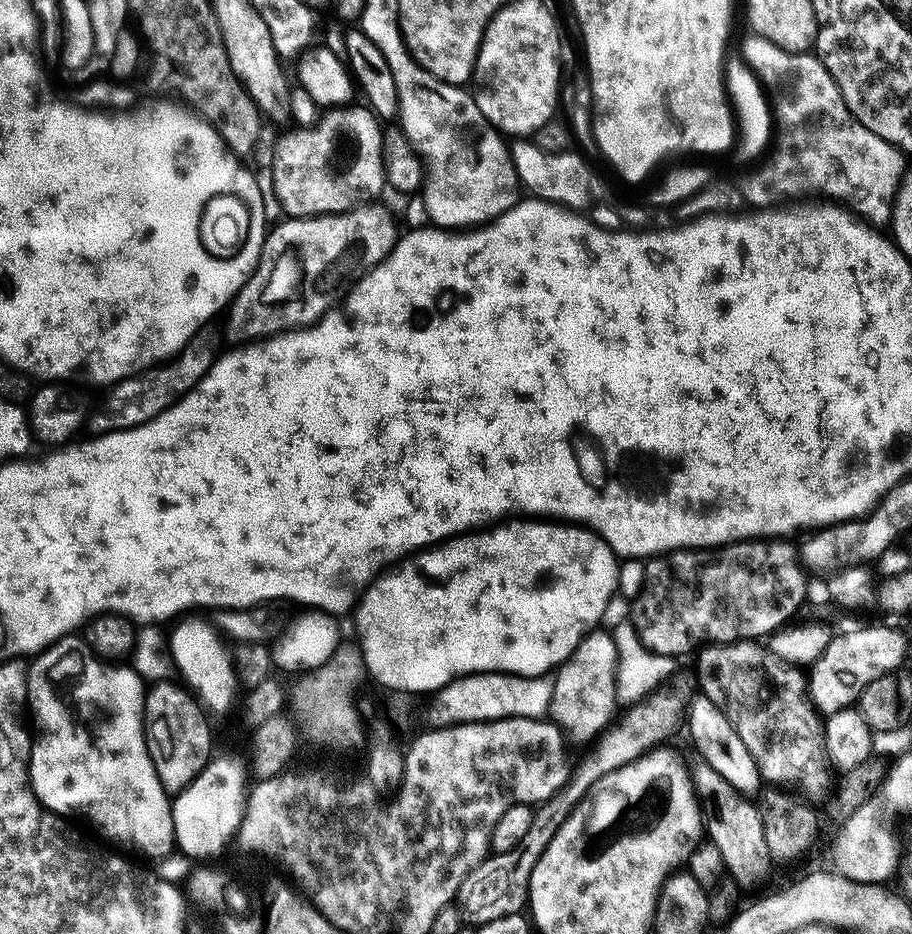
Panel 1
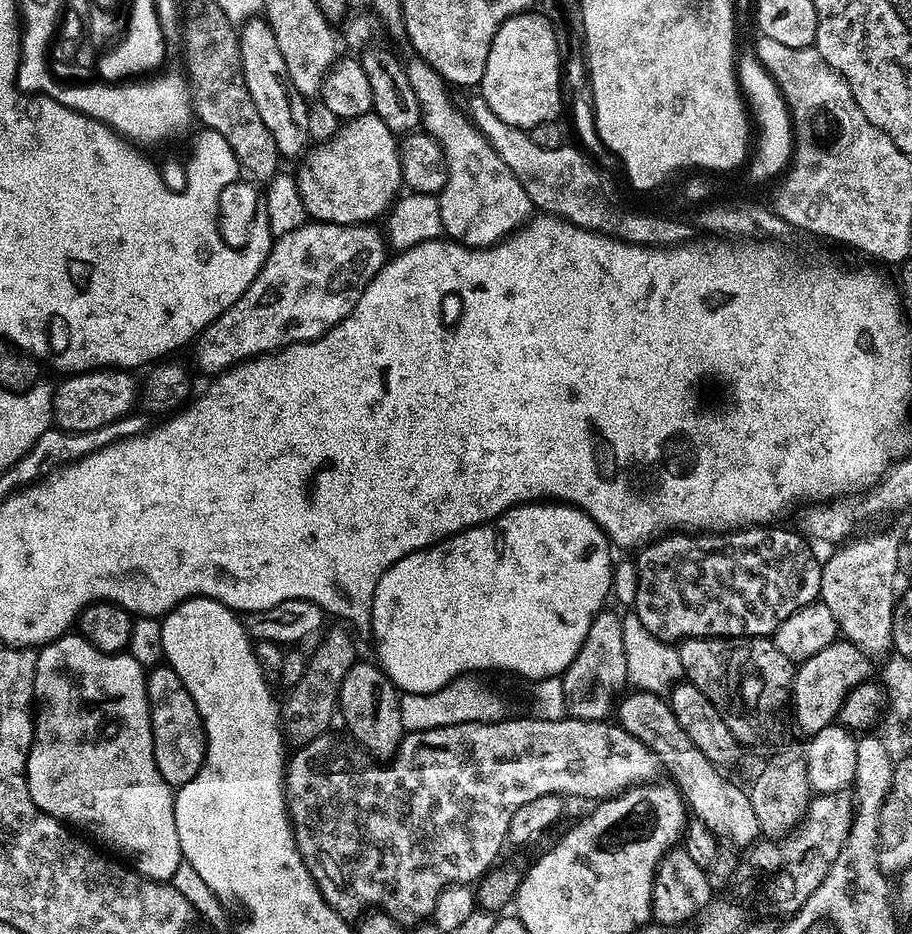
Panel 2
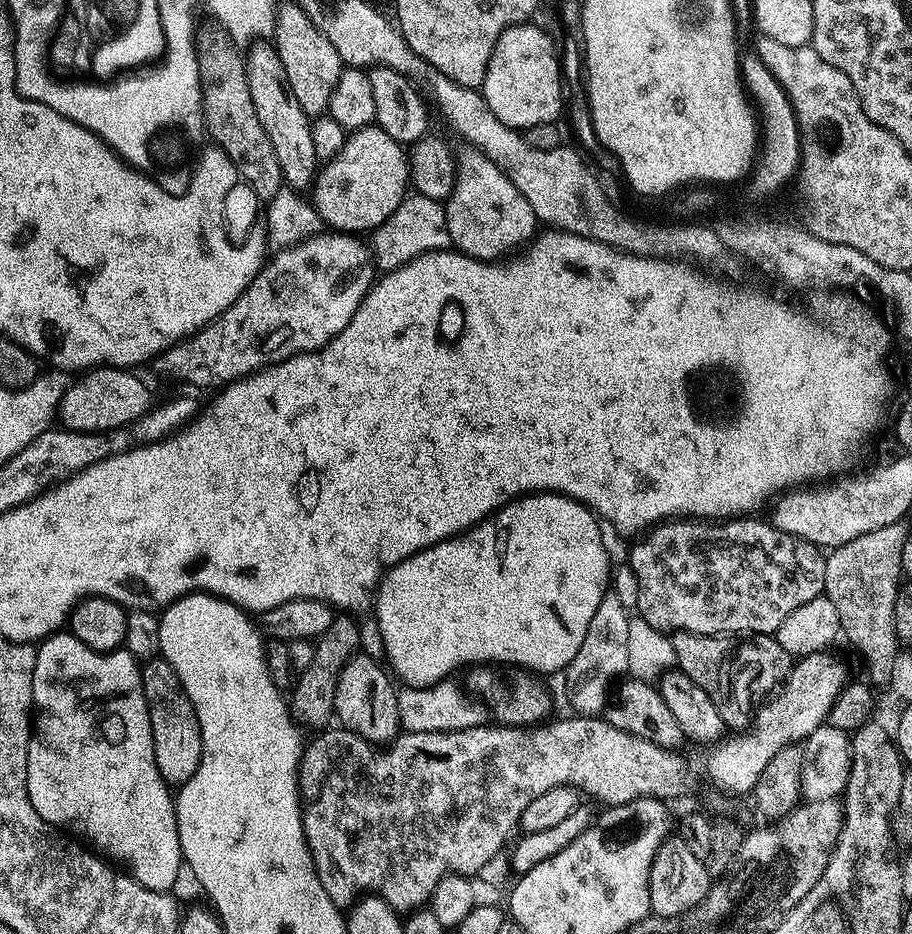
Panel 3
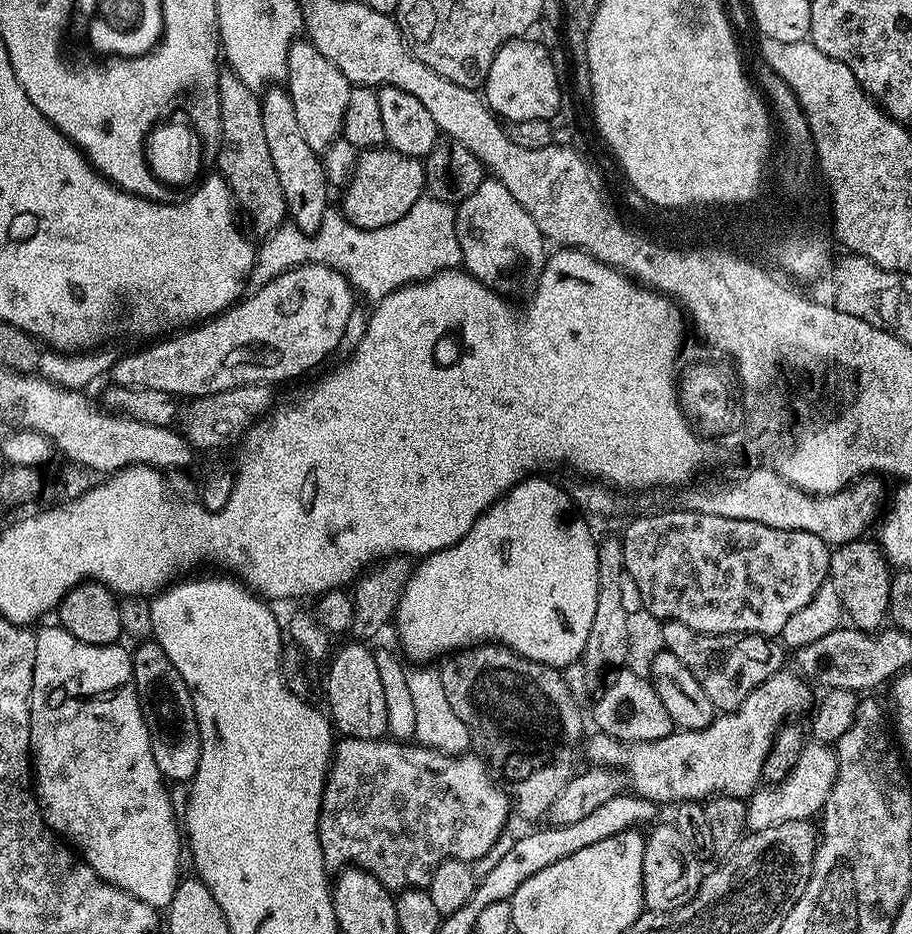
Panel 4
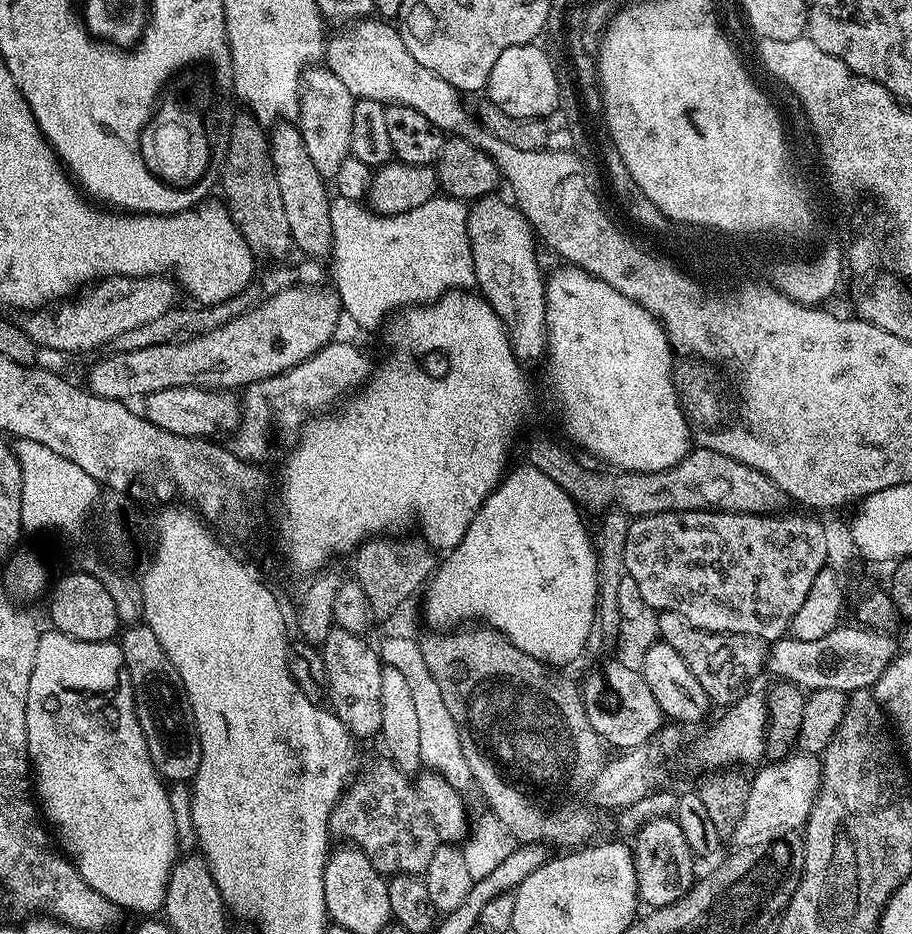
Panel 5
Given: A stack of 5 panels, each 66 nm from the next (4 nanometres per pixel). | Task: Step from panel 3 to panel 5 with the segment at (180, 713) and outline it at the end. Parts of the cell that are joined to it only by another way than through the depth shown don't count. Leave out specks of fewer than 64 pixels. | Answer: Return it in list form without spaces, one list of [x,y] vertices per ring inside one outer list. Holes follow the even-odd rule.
[[[143,622],[125,627],[118,643],[134,694],[136,717],[146,738],[146,750],[150,750],[150,758],[157,772],[168,782],[191,781],[200,765],[200,739],[196,733],[192,707],[188,704],[188,695],[174,662],[166,658],[166,650],[162,650],[158,634],[154,634],[154,630],[150,630]]]

